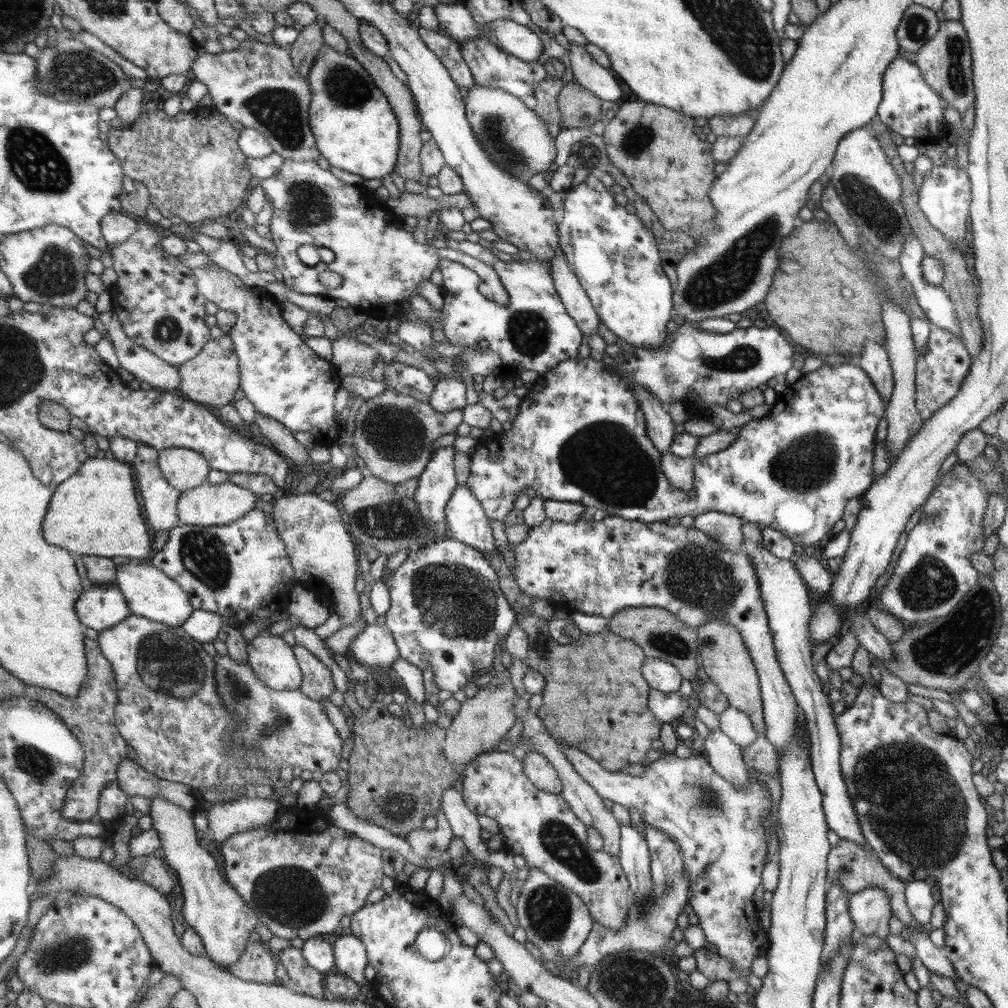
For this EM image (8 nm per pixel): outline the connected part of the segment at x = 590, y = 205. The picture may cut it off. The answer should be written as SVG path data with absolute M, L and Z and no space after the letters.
M590 173L563 196L560 209L560 248L567 268L577 277L591 301L601 324L616 338L633 348L657 350L664 346L665 324L671 316L671 283L660 265L656 240L651 231L635 216L619 208L607 188Z

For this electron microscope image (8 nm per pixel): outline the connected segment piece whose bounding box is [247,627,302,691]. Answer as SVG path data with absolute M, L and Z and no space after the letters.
M268 627L260 634L265 636L265 652L247 652L251 654L248 660L259 680L263 680L267 688L278 691L299 689L302 672L292 653L292 647L278 635L271 634Z

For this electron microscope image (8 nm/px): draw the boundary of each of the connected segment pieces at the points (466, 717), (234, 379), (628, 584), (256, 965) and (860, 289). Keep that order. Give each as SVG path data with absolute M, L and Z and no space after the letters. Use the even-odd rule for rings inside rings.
M501 636L495 644L493 650L493 660L491 666L495 674L487 684L483 685L478 692L471 698L466 698L460 703L460 709L456 716L452 718L449 726L444 729L444 740L442 752L454 767L461 769L473 760L474 756L487 751L493 751L495 743L505 736L505 733L516 720L513 712L514 700L516 700L516 691L511 684L508 671L501 664L500 652L503 649L504 636Z
M227 333L211 339L196 358L182 364L179 369L182 383L178 393L183 397L213 410L219 410L234 403L240 386L240 358L236 353L233 339Z
M606 516L599 521L577 519L570 523L544 519L538 526L529 528L527 538L513 547L513 556L515 567L512 573L522 593L530 596L532 602L536 598L546 598L554 610L564 610L569 614L594 614L607 619L624 608L653 607L668 610L693 628L713 617L738 628L759 677L764 735L778 755L792 742L796 734L795 717L799 710L784 673L777 664L767 613L760 597L759 580L745 552L725 551L719 542L707 538L695 527L679 524L671 527L663 521L645 524L619 516Z
M249 942L239 962L228 966L228 971L237 978L261 984L277 983L275 977L275 956L265 950L263 944Z
M801 220L793 236L780 242L781 264L777 266L773 288L769 288L769 296L763 300L769 318L795 344L801 346L803 342L803 348L815 356L839 354L856 359L864 350L866 340L884 346L886 336L878 295L882 288L890 302L908 312L905 295L899 287L899 280L904 277L899 261L867 249L865 241L861 246L865 250L861 252L845 242L831 221ZM809 272L813 272L815 278L809 278Z

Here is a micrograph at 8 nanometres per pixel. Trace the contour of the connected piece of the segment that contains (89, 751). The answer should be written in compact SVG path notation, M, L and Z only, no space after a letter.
M86 638L86 655L88 659L88 675L83 688L76 697L63 696L53 689L35 687L39 702L56 712L72 729L85 749L84 771L77 780L78 785L68 792L64 806L64 815L72 821L89 821L100 809L100 796L108 782L118 780L118 764L127 758L128 741L121 734L116 723L116 706L120 702L116 670L112 662L104 655L100 641Z

